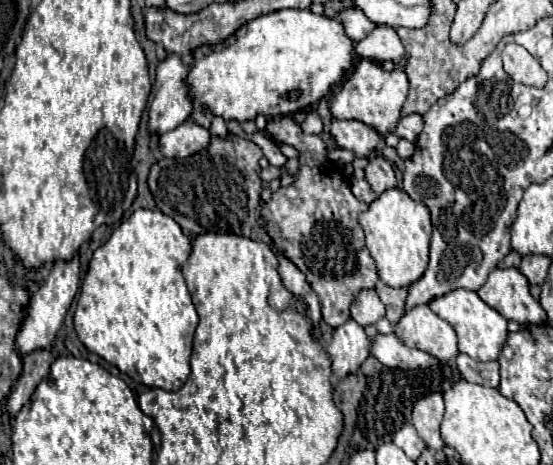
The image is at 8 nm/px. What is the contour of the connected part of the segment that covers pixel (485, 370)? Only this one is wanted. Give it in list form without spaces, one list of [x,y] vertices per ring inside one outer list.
[[[458,354],[456,356],[456,366],[462,374],[464,380],[468,382],[476,382],[482,386],[498,386],[498,362],[496,360],[488,360],[488,362],[480,362],[470,358],[468,354]]]

